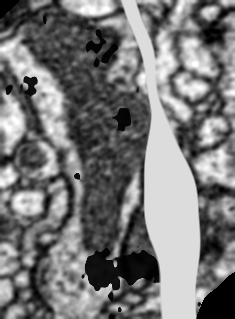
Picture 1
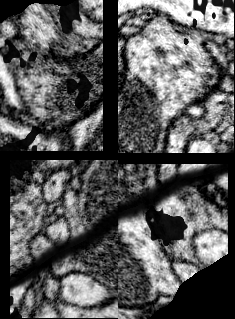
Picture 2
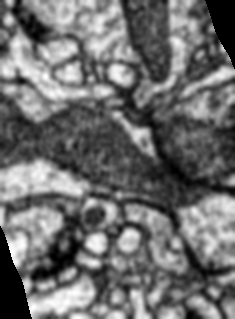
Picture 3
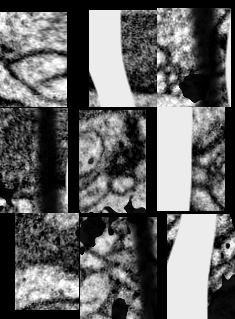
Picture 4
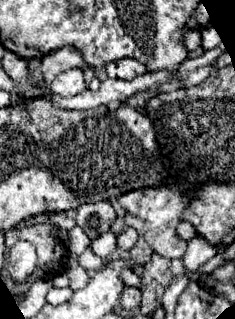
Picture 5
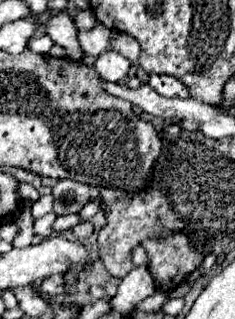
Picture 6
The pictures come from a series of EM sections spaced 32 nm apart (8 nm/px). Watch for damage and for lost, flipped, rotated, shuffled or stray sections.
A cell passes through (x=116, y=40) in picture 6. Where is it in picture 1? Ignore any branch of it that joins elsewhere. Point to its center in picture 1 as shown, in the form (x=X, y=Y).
(x=199, y=61)

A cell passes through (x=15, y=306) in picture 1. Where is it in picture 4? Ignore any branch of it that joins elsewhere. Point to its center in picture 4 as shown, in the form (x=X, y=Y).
(x=219, y=185)

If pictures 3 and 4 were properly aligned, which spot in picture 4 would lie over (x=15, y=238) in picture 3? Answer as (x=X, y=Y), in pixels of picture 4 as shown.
(x=86, y=144)

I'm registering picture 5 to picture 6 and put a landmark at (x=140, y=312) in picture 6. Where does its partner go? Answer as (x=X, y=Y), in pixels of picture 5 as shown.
(x=213, y=271)

